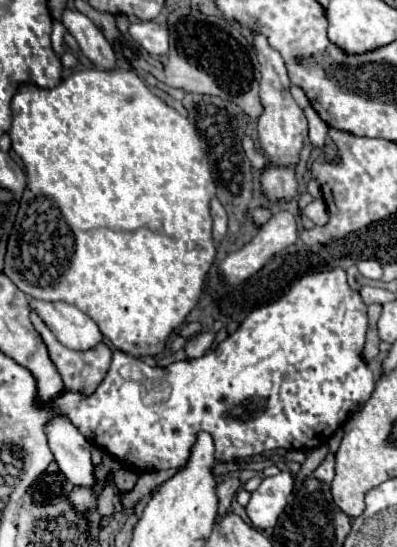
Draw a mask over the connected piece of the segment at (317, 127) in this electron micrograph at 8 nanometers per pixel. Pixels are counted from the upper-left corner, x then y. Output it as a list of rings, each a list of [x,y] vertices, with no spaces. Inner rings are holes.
[[[309,105],[303,109],[305,111],[305,117],[307,117],[307,123],[309,123],[309,143],[313,147],[323,147],[325,143],[325,137],[327,137],[327,123],[317,115],[317,111]]]

